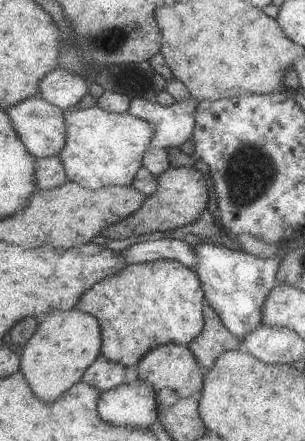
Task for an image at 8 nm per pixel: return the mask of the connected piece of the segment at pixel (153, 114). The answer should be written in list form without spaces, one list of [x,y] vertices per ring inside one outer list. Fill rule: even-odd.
[[[143,98],[131,99],[126,114],[145,120],[151,127],[151,140],[148,148],[167,150],[179,148],[193,132],[193,112],[197,106],[197,98],[175,100],[171,106],[162,106],[157,102]]]

